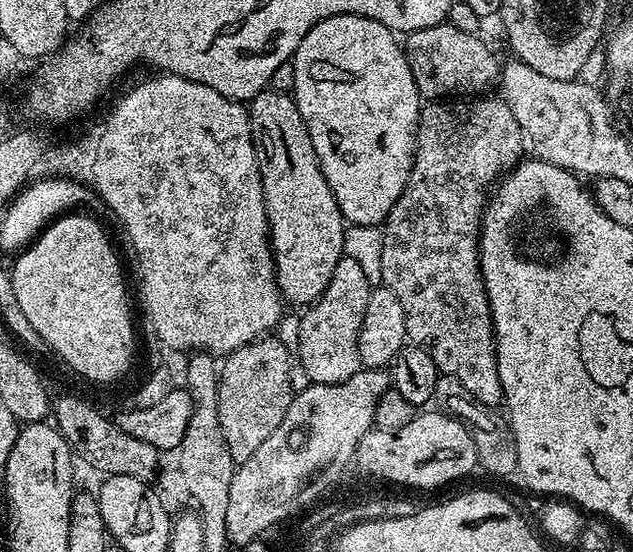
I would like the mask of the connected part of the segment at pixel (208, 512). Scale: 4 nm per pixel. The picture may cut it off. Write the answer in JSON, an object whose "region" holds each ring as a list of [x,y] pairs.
{"region":[[[205,352],[195,353],[191,358],[194,359],[188,364],[185,363],[184,366],[184,382],[189,389],[190,395],[194,397],[194,416],[189,428],[186,430],[186,436],[177,451],[176,457],[178,457],[178,466],[182,469],[182,482],[186,485],[187,492],[194,497],[195,504],[202,509],[203,517],[213,525],[225,530],[225,514],[228,512],[229,489],[232,488],[236,463],[226,443],[226,436],[222,431],[222,417],[218,414],[220,366],[211,355]]]}

